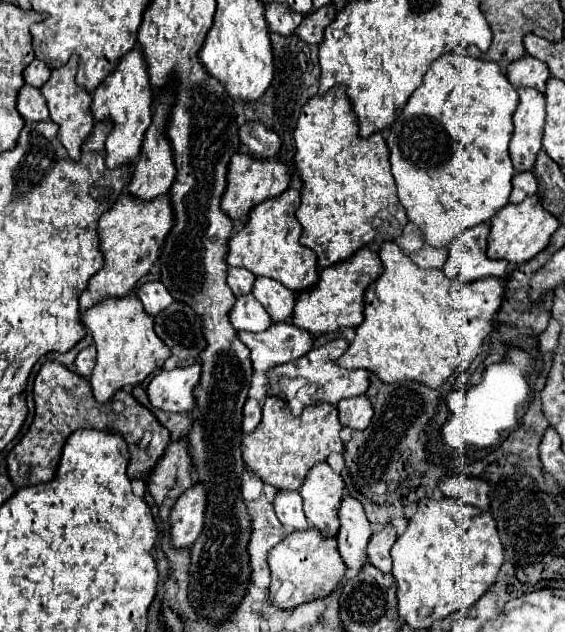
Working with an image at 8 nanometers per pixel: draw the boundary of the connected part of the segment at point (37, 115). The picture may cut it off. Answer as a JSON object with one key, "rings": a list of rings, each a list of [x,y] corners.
{"rings":[[[28,84],[20,88],[18,94],[18,112],[24,120],[30,122],[46,122],[48,116],[48,108],[46,108],[46,100],[42,100],[42,94],[38,88],[30,88]]]}

